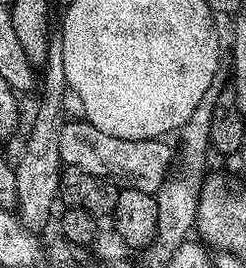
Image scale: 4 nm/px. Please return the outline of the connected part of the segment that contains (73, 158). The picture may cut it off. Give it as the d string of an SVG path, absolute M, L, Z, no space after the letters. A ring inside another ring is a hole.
M66 121L60 129L59 157L66 167L76 167L84 173L111 181L115 185L135 187L141 191L156 193L167 182L170 171L170 147L162 139L121 139L108 133L100 133L85 121Z

